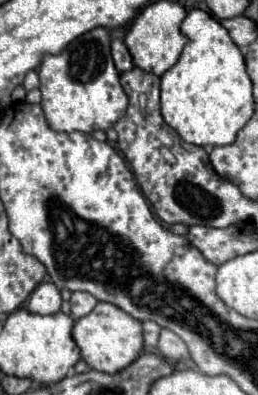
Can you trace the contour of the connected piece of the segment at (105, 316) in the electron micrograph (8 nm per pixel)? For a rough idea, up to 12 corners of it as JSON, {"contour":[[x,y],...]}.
{"contour":[[112,303],[78,319],[88,367],[118,373],[142,351],[142,323]]}

